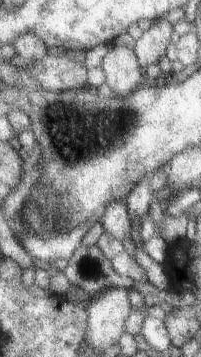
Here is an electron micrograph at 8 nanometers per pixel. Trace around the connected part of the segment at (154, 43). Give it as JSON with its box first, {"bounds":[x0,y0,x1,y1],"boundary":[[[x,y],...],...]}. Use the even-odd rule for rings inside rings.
{"bounds":[133,18,175,70],"boundary":[[[160,18],[135,41],[133,49],[144,70],[150,64],[158,64],[166,54],[166,48],[172,42],[172,32],[175,32],[174,25]]]}

